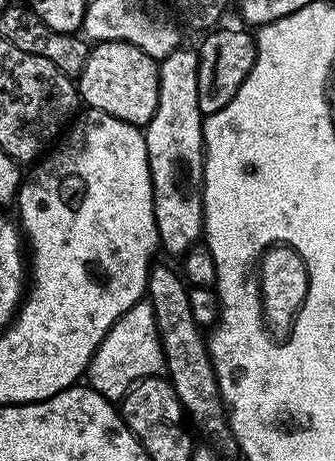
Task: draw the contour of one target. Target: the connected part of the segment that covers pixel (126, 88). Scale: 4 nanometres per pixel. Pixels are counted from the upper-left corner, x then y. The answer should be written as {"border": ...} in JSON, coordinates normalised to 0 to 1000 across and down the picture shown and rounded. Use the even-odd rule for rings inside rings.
{"border":[[[304,89],[278,95],[263,111],[257,145],[233,169],[233,210],[254,219],[263,236],[301,236],[316,249],[340,249],[340,258],[364,258],[409,275],[436,275],[472,232],[472,180],[478,145],[472,132],[424,111],[412,100],[370,89]]]}

